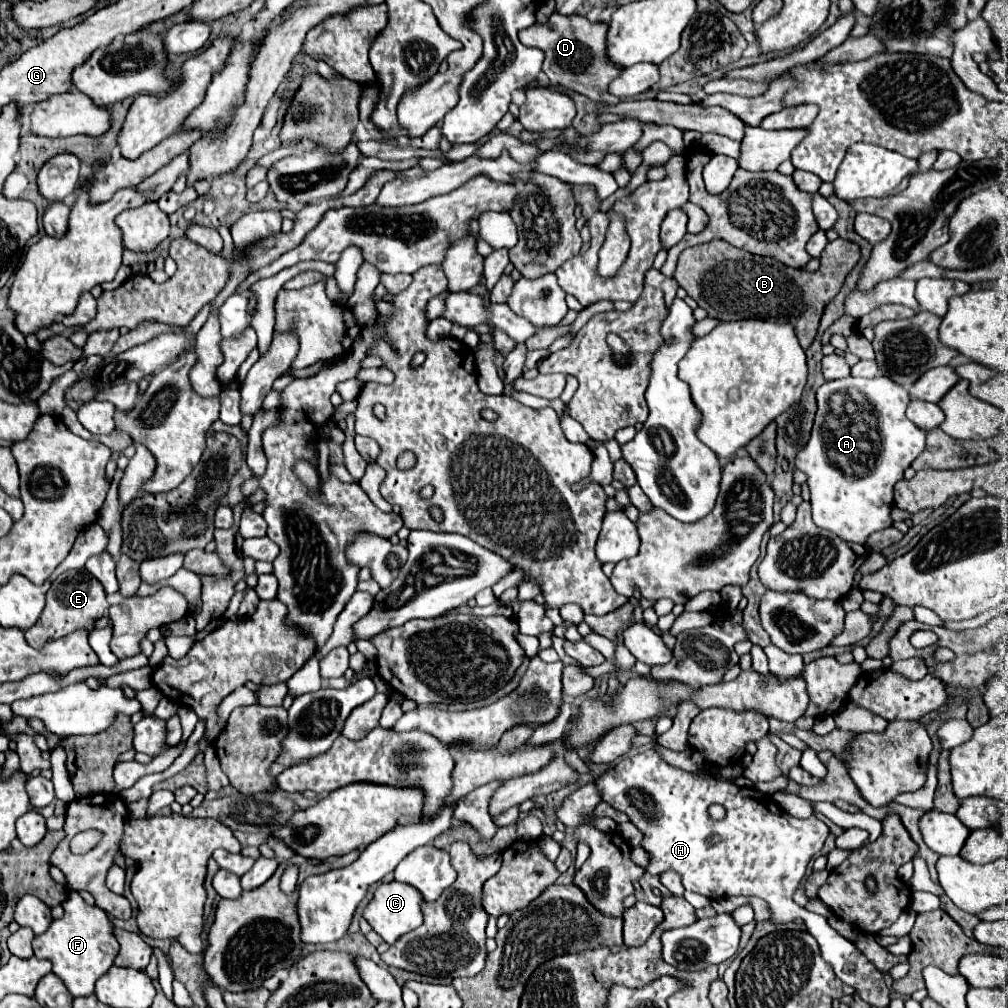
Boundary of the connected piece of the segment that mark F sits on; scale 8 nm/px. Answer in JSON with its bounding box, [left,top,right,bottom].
[33,891,119,997]

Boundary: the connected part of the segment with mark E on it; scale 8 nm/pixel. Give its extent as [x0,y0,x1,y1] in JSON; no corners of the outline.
[25,569,109,649]

